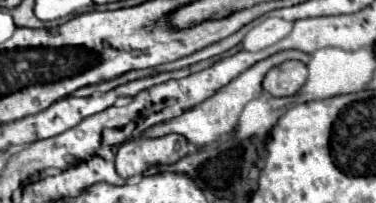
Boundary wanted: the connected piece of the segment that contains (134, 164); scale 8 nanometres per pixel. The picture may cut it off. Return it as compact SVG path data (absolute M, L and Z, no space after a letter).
M177 133L163 135L157 139L125 141L117 151L115 167L123 179L129 179L133 175L143 173L147 165L171 165L187 153L187 139Z

